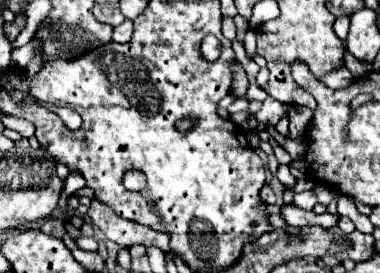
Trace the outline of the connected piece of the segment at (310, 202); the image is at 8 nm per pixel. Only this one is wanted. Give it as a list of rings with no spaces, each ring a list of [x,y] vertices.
[[[303,191],[303,193],[295,193],[295,201],[297,207],[301,209],[313,209],[317,205],[317,197],[313,191]]]

